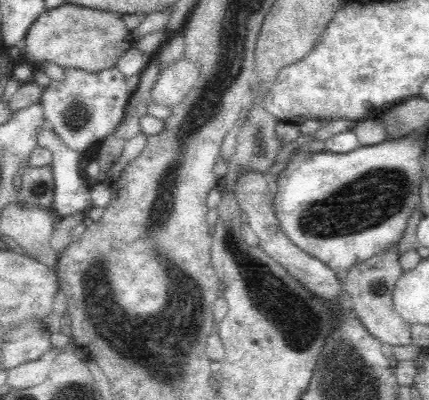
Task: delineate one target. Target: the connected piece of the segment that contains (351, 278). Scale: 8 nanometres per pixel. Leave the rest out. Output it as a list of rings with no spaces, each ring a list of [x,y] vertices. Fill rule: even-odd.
[[[398,242],[390,246],[388,250],[382,250],[368,260],[348,269],[344,274],[343,286],[352,312],[359,317],[372,336],[386,344],[406,346],[411,343],[410,324],[394,310],[392,304],[393,290],[403,273],[397,253],[397,244]]]

